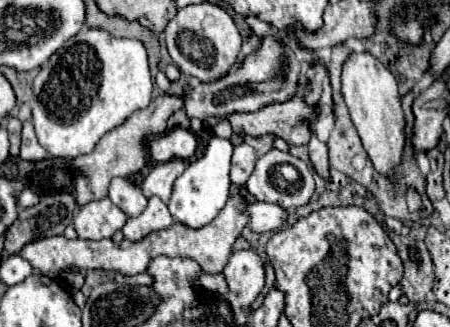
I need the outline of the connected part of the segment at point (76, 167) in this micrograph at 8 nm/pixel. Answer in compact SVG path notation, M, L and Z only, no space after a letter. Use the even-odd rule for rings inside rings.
M159 94L157 98L151 100L151 104L147 108L131 114L121 126L107 132L97 142L93 152L73 158L69 168L73 172L73 186L75 186L77 204L87 204L91 200L99 200L99 198L107 196L107 188L109 188L111 178L137 174L147 164L147 140L161 136L167 128L169 116L181 108L183 108L183 96Z

